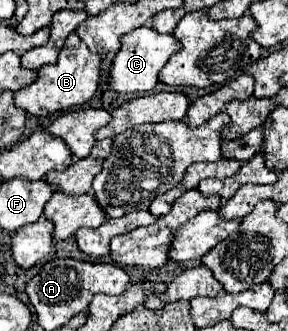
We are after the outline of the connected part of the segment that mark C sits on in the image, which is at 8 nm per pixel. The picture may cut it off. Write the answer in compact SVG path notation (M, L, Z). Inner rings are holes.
M141 26L129 34L121 36L121 48L115 54L109 68L109 90L119 94L135 94L149 92L157 84L159 70L167 64L167 60L179 52L179 42L171 34L159 34L151 26Z

